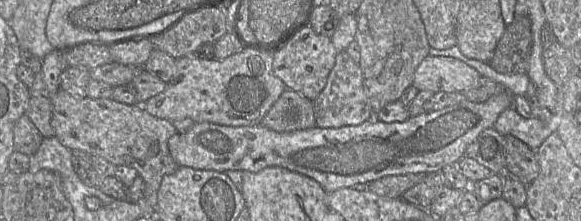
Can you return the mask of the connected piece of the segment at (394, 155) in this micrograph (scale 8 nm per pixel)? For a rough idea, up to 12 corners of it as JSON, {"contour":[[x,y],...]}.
{"contour":[[504,91],[386,123],[194,123],[179,167],[278,166],[326,192],[437,172],[513,107]]}

